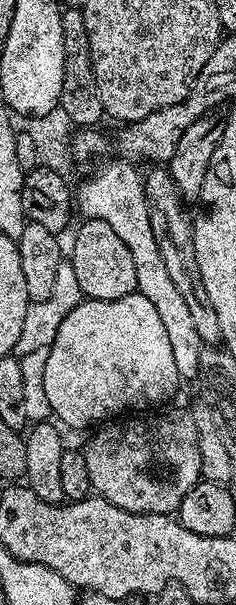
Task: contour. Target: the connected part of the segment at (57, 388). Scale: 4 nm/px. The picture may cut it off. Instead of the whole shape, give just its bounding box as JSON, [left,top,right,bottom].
[45,291,180,430]

